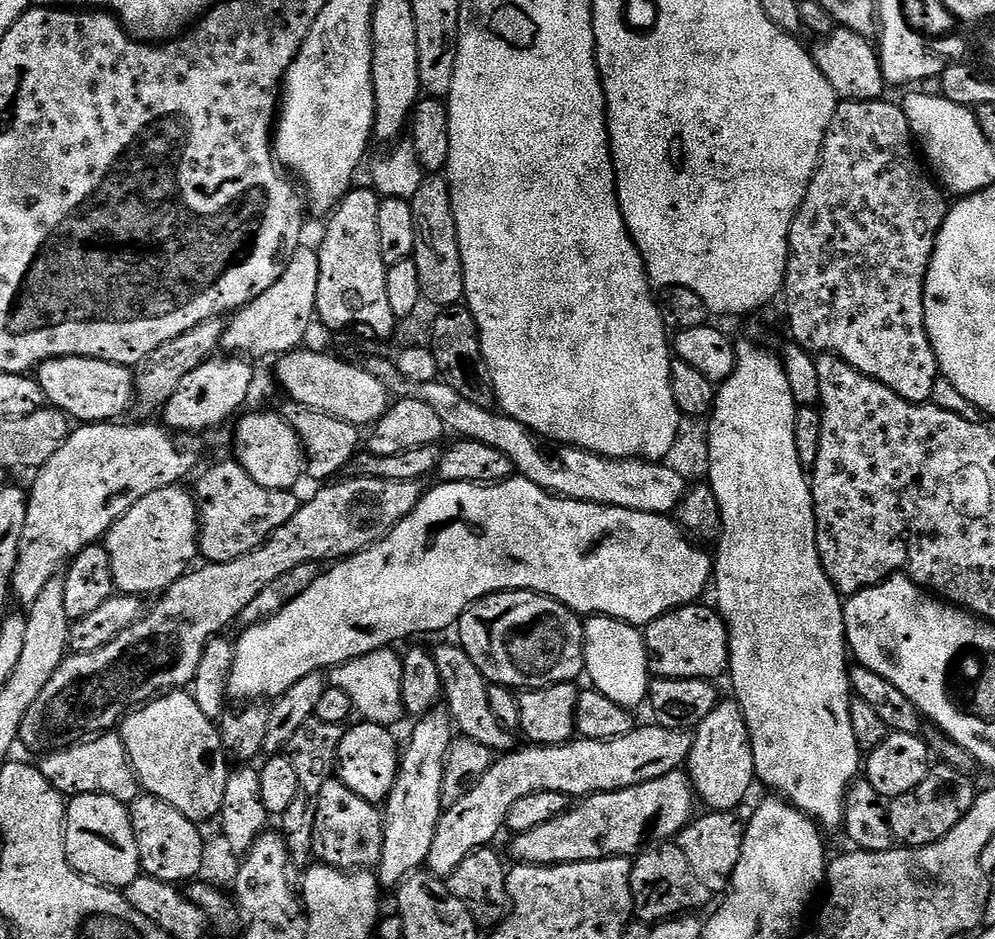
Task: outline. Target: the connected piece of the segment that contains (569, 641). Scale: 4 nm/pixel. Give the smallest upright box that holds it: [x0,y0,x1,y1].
[458,590,585,688]

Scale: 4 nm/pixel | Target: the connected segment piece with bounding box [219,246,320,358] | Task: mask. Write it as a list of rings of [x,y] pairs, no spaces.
[[[301,246],[297,248],[291,262],[286,266],[282,278],[278,282],[274,282],[274,286],[270,286],[270,290],[266,290],[252,299],[251,304],[245,304],[227,321],[219,347],[228,354],[248,354],[244,352],[252,351],[256,356],[272,356],[271,358],[279,358],[287,352],[297,351],[303,345],[300,343],[307,338],[308,331],[312,328],[312,320],[314,324],[317,319],[319,261],[320,254],[315,247]]]

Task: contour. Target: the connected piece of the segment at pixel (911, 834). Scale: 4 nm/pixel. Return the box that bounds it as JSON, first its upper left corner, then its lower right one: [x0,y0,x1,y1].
[888,762,978,848]

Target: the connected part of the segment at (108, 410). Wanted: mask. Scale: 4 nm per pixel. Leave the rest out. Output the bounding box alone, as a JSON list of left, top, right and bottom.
[34,356,136,424]

